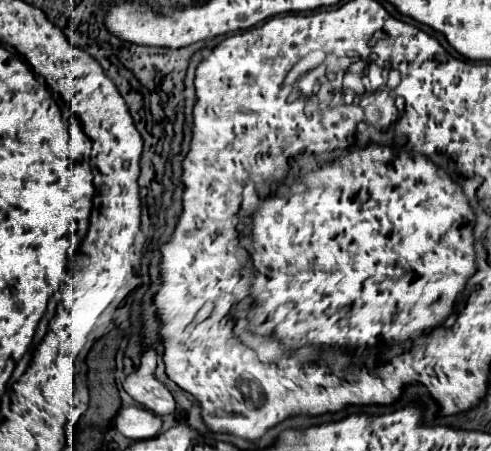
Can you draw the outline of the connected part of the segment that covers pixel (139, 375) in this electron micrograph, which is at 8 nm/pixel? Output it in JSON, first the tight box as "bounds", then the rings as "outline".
{"bounds":[123,349,175,416],"outline":[[[154,349],[146,351],[139,368],[125,378],[123,388],[139,406],[159,416],[165,416],[175,410],[175,400],[171,392],[155,378],[157,356],[158,353]]]}

